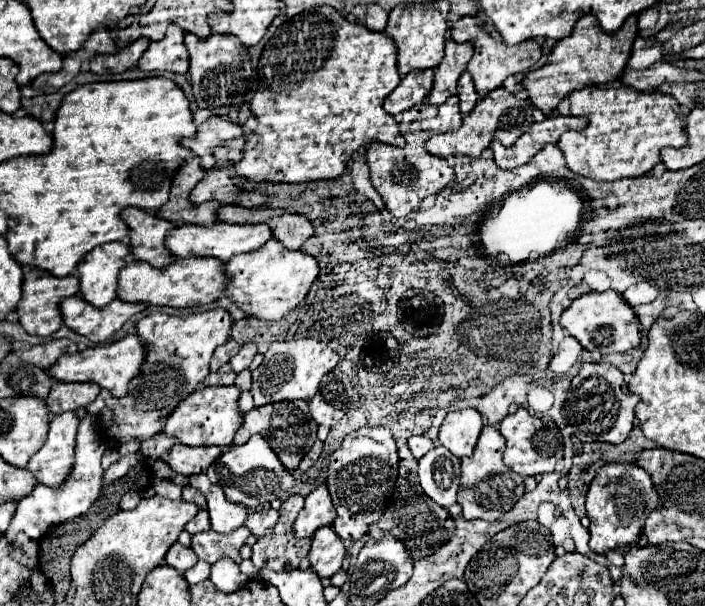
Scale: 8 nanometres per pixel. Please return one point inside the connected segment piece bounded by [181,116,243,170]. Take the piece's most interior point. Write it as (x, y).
(215, 131)

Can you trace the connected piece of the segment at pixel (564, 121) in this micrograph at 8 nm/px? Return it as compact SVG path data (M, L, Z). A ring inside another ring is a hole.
M547 116L541 124L533 124L513 146L505 148L499 140L493 140L491 150L499 168L517 168L527 164L545 144L557 144L565 130L583 130L585 126L587 118Z

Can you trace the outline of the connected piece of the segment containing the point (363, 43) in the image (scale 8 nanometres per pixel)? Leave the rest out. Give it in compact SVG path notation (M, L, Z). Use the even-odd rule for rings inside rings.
M319 6L319 8L305 10L305 12L289 18L285 24L281 24L275 30L273 38L265 44L265 48L261 52L261 60L259 60L259 88L257 88L253 100L251 100L251 112L257 116L259 126L253 132L253 136L247 140L241 162L237 162L233 166L235 172L239 176L251 178L255 182L309 182L309 180L325 180L325 178L341 176L345 166L347 166L347 162L349 162L349 158L351 158L351 154L359 146L367 146L371 142L383 142L383 144L391 144L391 146L405 146L405 138L399 132L397 120L383 110L385 96L391 94L391 90L395 90L399 82L401 82L401 76L399 76L399 70L395 66L395 42L385 32L369 30L365 24L347 22L347 18L343 18L331 6Z

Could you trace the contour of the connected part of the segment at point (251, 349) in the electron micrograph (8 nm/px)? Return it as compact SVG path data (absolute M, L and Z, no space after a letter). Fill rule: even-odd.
M243 344L241 350L229 360L229 364L231 364L231 368L239 374L241 370L249 368L249 364L253 362L253 356L255 356L255 354L257 354L257 348L255 348L253 344Z

